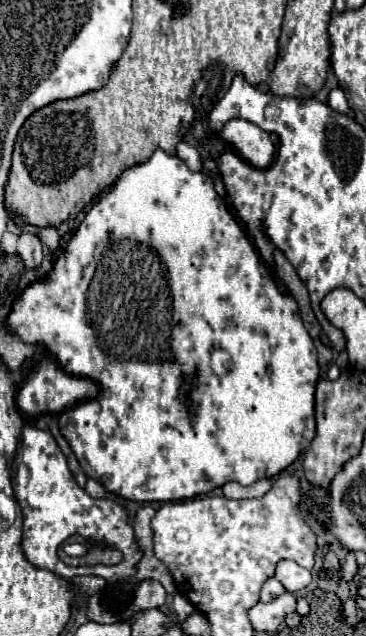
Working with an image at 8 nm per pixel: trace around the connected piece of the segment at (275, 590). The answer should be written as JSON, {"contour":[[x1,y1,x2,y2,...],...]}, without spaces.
{"contour":[[270,578,270,580,266,580,264,586,262,586,260,602,270,602,270,600,274,600,276,596,280,596,280,594,284,594,284,592,286,592,284,586,282,586,276,578]]}

